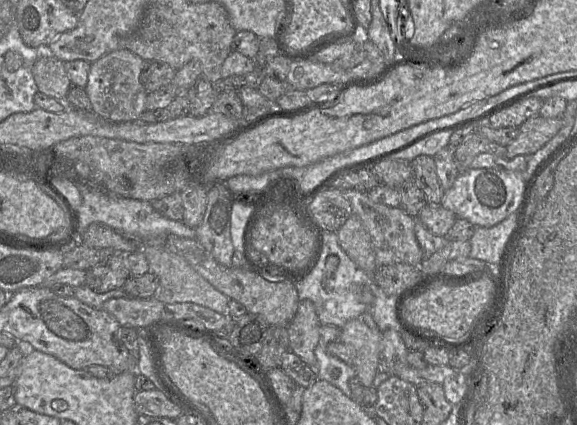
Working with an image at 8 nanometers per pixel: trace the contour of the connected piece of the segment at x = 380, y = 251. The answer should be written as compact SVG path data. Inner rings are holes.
M344 189L341 192L350 202L353 214L360 218L370 236L376 258L376 267L398 263L420 266L424 252L415 236L415 218L408 215L401 207L390 207L372 201L368 192L354 189Z

